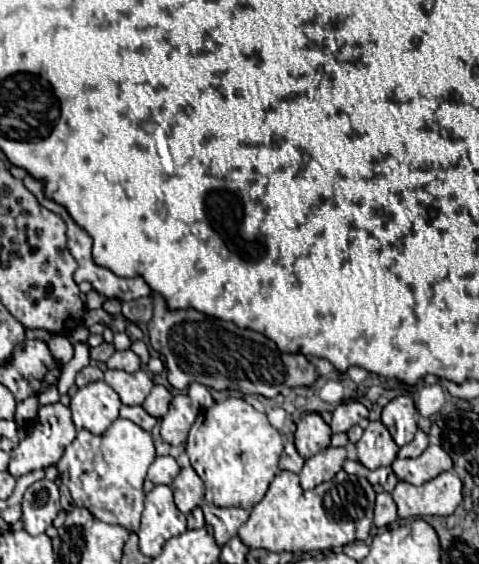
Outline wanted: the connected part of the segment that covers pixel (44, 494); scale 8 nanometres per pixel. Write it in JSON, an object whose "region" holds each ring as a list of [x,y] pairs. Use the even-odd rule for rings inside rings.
{"region":[[[42,479],[36,481],[28,487],[24,501],[22,501],[22,519],[24,519],[24,529],[30,535],[40,535],[56,515],[60,513],[60,491],[54,481]]]}

